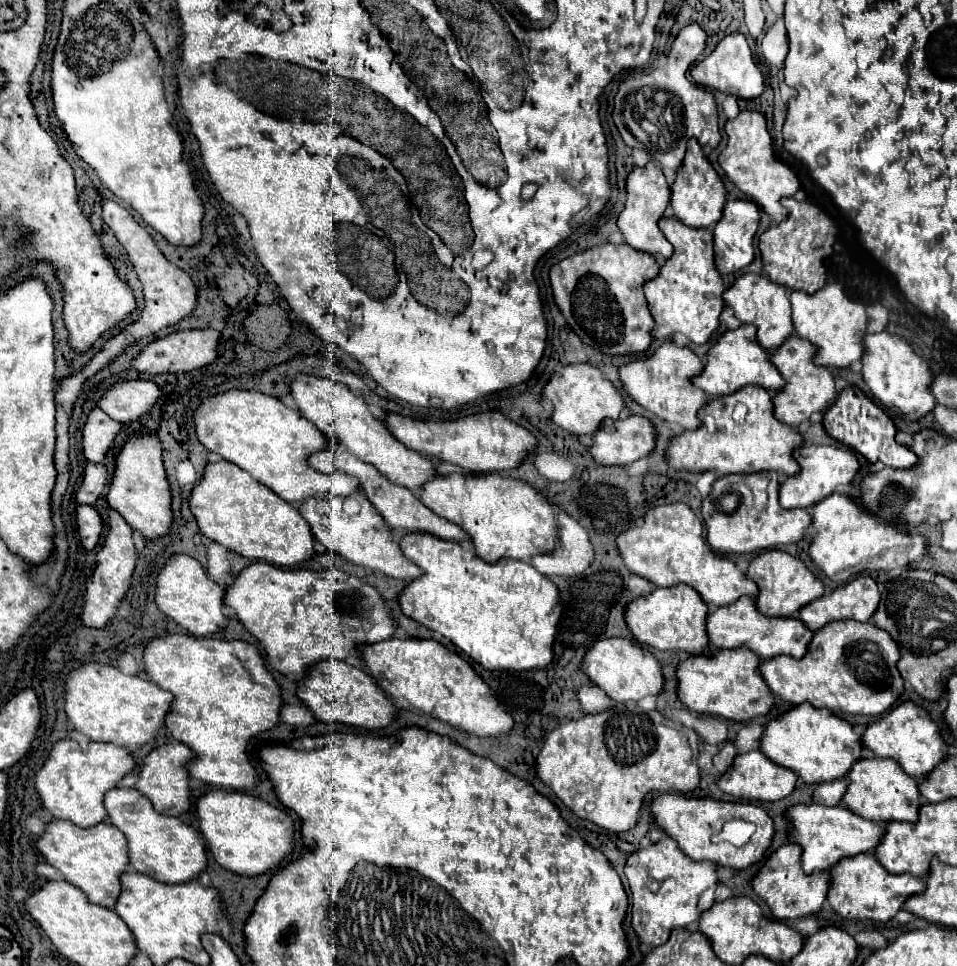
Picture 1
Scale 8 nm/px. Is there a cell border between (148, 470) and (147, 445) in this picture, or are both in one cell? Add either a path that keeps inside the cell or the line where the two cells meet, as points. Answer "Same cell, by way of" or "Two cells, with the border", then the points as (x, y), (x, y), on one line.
Same cell, by way of (144, 458)

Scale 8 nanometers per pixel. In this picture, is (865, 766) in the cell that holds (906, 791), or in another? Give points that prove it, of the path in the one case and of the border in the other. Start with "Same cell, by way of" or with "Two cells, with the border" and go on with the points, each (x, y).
Same cell, by way of (899, 781)

